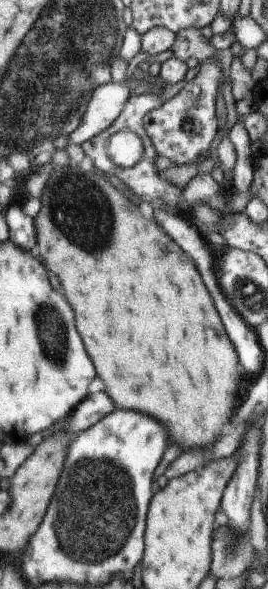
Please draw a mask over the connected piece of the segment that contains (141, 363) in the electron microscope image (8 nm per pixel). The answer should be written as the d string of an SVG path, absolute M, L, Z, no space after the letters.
M69 164L67 167L53 174L40 195L41 208L36 217L36 232L39 247L39 255L43 257L45 265L63 281L65 295L69 301L73 301L73 309L77 309L77 327L81 329L81 335L85 337L85 349L89 349L89 357L93 357L93 365L97 365L97 377L105 385L105 393L111 397L115 407L123 409L135 409L143 411L157 421L161 421L175 443L181 443L183 449L189 447L203 447L209 445L221 431L221 427L229 421L235 405L237 405L237 389L239 389L239 365L237 355L233 351L233 345L229 343L221 321L213 309L211 297L195 269L195 263L187 253L183 253L167 235L161 231L153 221L143 219L143 215L137 211L137 207L131 205L131 201L125 194L115 188L105 178L97 176L93 170L82 164Z

